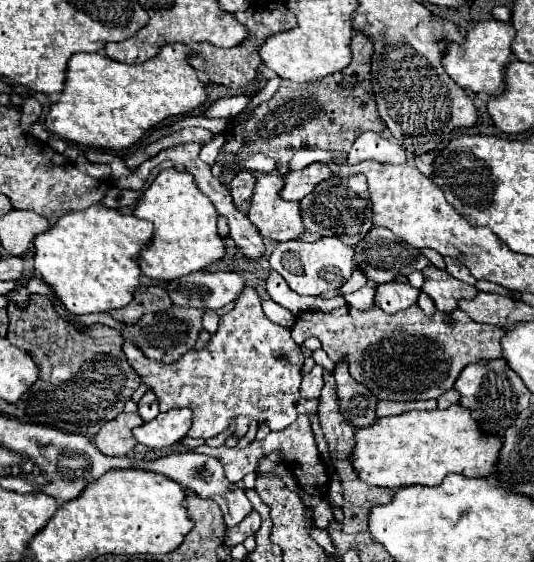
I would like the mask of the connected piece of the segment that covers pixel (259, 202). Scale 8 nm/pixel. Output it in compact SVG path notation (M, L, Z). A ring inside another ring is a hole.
M262 174L256 180L252 208L248 212L250 222L256 226L262 238L276 242L296 240L306 230L302 226L302 214L298 202L288 202L280 198L284 178L276 174Z

